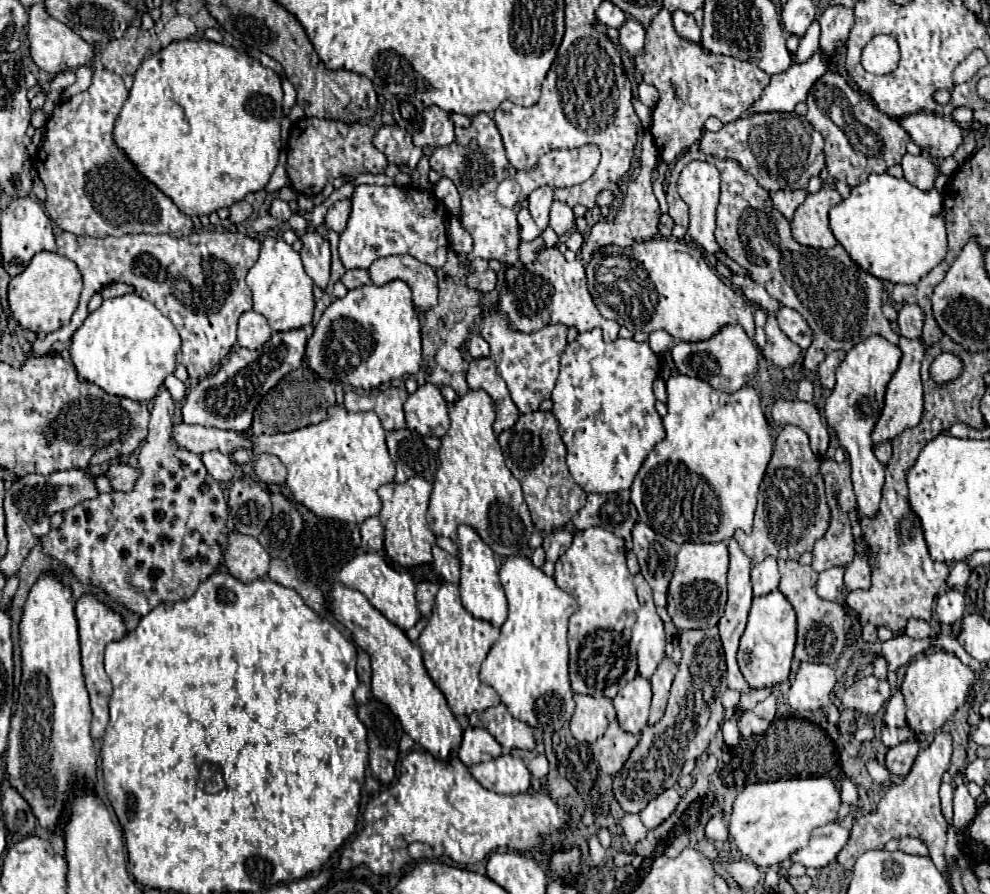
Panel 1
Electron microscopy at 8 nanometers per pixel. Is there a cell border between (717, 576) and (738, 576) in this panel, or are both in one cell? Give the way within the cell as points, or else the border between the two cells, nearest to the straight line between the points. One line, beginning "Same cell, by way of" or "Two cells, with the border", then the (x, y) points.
Two cells, with the border (718, 626), (722, 613), (724, 613), (727, 600), (729, 599), (727, 576), (729, 573), (730, 554), (727, 541)

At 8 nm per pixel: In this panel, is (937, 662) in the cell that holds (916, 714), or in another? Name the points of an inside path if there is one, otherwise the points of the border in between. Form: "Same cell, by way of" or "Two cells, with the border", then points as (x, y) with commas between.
Same cell, by way of (922, 699)

